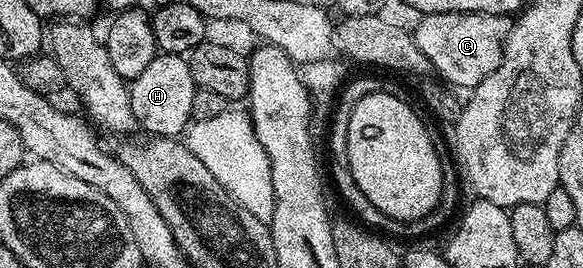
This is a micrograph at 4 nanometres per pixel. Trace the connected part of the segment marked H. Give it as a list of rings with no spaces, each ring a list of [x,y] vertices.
[[[157,53],[154,61],[138,73],[138,77],[130,83],[130,105],[134,109],[134,117],[141,128],[148,130],[152,137],[180,137],[185,134],[186,128],[193,122],[191,105],[197,89],[194,77],[190,77],[190,65],[183,55],[166,55]]]

